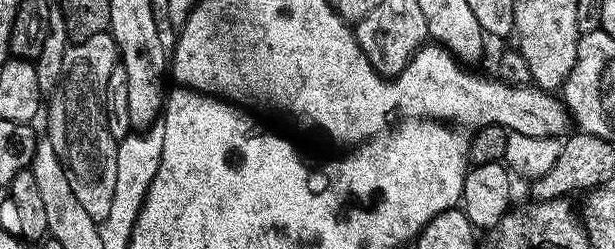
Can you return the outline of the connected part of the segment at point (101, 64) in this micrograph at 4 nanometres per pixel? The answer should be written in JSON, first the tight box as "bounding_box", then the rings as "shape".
{"bounding_box":[47,31,118,222],"shape":[[[108,31],[94,35],[92,39],[83,39],[83,43],[78,45],[70,44],[63,55],[63,75],[47,101],[47,113],[49,109],[47,139],[51,147],[55,147],[55,155],[59,155],[63,163],[63,171],[67,171],[67,183],[71,183],[71,191],[75,191],[75,199],[79,199],[83,211],[87,211],[87,215],[91,215],[91,219],[95,222],[107,218],[111,199],[114,198],[118,142],[114,141],[111,131],[107,131],[105,92],[107,79],[111,79],[111,71],[118,63],[117,44],[112,33]]]}

